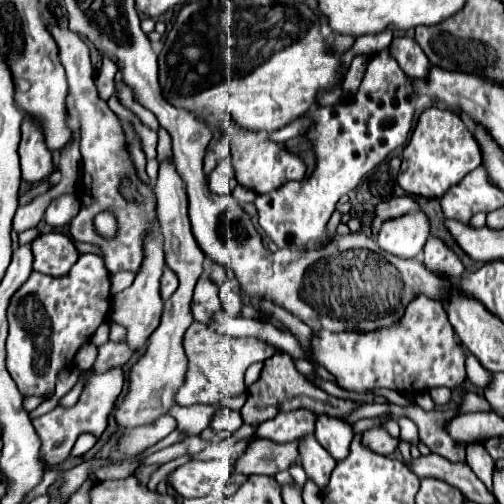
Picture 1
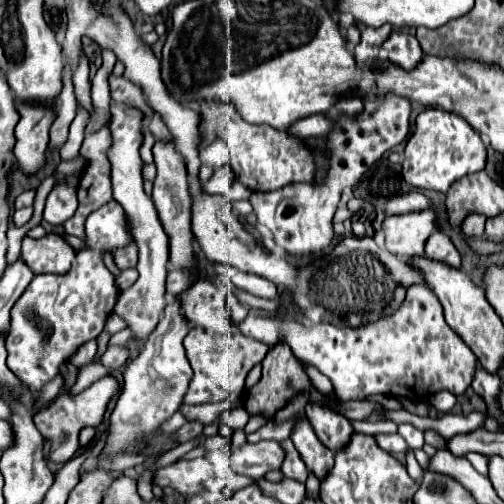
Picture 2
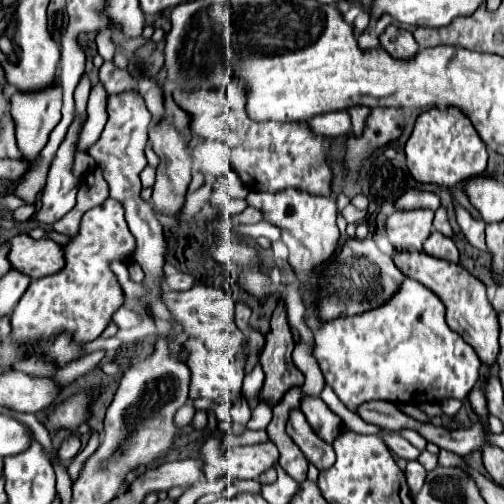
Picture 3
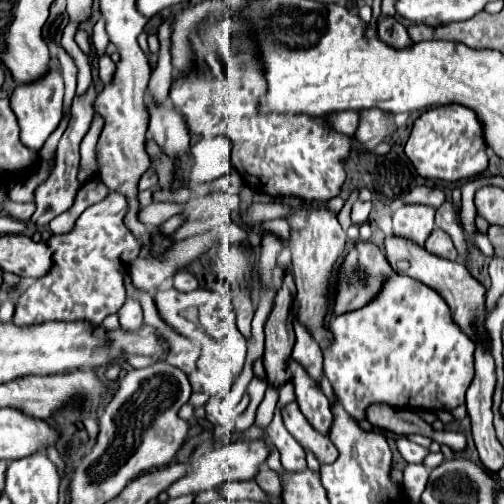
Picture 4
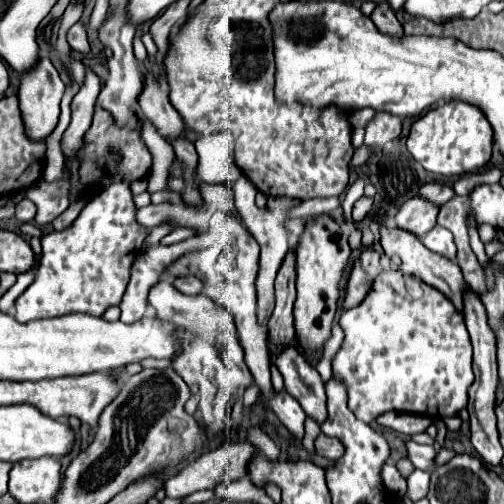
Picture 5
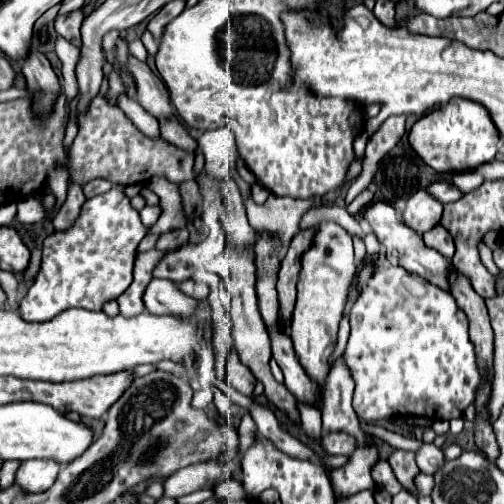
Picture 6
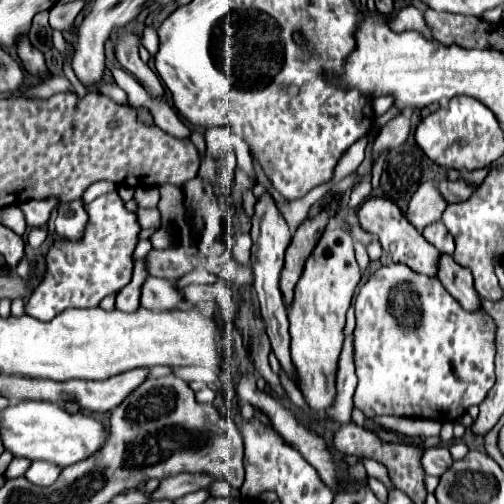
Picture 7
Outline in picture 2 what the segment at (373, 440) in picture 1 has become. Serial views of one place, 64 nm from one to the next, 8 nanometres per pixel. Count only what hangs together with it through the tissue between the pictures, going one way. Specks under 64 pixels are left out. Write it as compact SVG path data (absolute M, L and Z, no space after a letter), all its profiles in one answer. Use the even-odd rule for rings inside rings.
M374 434L374 440L388 454L398 454L408 450L408 444L398 434Z

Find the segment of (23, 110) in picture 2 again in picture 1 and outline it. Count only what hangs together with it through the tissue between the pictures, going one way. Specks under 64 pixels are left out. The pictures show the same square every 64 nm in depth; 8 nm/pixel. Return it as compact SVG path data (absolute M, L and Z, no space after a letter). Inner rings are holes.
M26 118L22 124L22 142L18 154L22 166L22 180L36 184L52 174L54 170L52 154L44 144L40 126L32 118Z

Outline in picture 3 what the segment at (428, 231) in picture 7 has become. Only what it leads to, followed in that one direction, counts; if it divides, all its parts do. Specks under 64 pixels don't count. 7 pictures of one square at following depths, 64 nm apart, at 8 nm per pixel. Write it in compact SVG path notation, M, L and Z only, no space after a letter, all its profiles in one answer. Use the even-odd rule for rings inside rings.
M432 232L430 238L424 242L424 252L434 256L434 258L442 258L448 262L458 264L458 248L452 242L452 238L440 234L440 232Z

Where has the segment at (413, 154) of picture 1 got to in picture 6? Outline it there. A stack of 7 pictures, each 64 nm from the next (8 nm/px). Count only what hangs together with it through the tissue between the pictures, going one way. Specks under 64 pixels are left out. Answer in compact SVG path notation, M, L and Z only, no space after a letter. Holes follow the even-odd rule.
M452 98L448 104L428 112L410 128L408 134L412 150L436 172L466 172L490 162L496 156L498 140L500 136L496 126L484 106L464 98Z

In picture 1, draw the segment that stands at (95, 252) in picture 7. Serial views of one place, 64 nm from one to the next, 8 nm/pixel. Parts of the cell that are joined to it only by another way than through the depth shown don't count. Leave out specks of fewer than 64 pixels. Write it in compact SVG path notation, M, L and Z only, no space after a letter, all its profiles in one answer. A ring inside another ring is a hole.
M102 212L94 218L94 226L98 230L98 234L102 236L112 236L112 232L116 232L116 220L110 212ZM80 254L66 276L52 278L30 274L8 304L10 376L22 396L52 398L56 376L62 368L74 366L78 348L90 340L96 328L110 316L110 280L98 254Z

